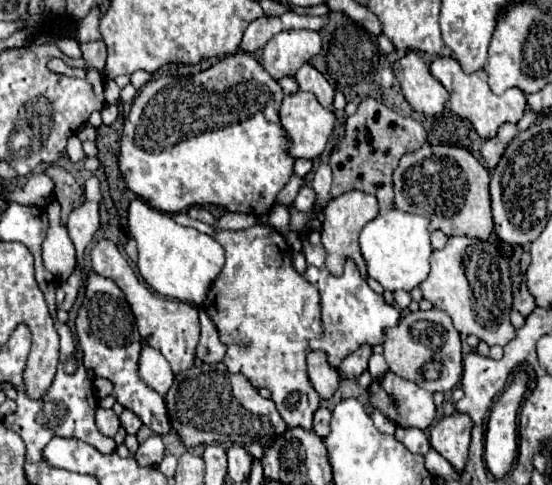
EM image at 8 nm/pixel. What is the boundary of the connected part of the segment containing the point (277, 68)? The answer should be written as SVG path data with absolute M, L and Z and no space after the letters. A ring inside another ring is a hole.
M316 30L282 31L263 48L262 65L276 80L284 76L294 76L304 62L312 60L320 52L320 48L322 48L322 38L320 32ZM278 38L280 38L280 48L278 48Z

